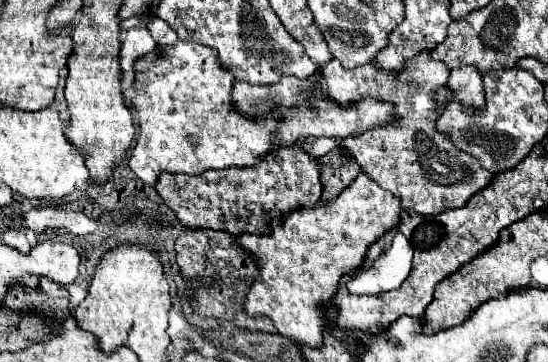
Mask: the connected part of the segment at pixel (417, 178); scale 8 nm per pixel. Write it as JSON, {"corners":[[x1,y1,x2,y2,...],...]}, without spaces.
{"corners":[[423,49,415,61,407,61,399,73,387,73,387,69,375,69,375,65,359,65,351,71,343,69,339,61,331,61,321,69,323,79,317,85,317,93,335,99,339,105,347,105,355,99,375,97,395,103,395,123,365,131,357,137,347,139,305,139,303,149,315,157,323,157,335,145,351,149,351,155,361,165,361,171,367,173,379,187,391,191,401,199,403,209,411,209,419,215,439,215,445,209,455,209,467,205,467,201,485,189,491,181,491,173,485,171,479,161,463,151,459,151,447,137,437,133,435,121,439,119,437,103,433,93,437,87,447,83,449,71,447,65,435,61,431,51]]}

